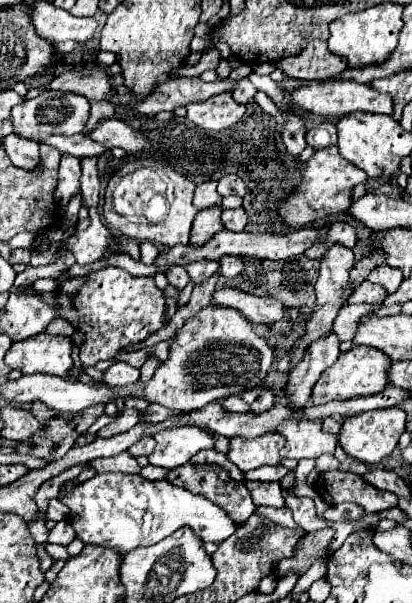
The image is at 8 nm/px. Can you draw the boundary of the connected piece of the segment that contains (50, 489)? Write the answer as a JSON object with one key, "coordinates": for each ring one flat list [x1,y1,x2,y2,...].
{"coordinates":[[86,463,84,465,75,465,74,467,71,467,70,469,60,473,60,475,49,479,41,485,35,496,35,502,38,509,43,511,45,522,48,520,46,511,50,498,56,498,62,484,67,480,76,479,76,477,78,477,78,475,81,473,82,469,84,469,84,467,88,467,88,465,90,464]]}

